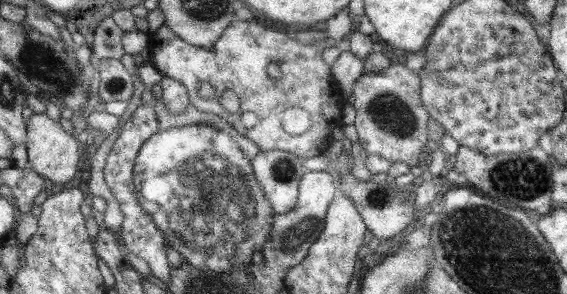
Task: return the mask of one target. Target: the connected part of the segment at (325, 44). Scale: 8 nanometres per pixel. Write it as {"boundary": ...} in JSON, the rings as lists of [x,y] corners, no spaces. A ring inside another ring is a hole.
{"boundary":[[[237,20],[220,36],[220,39],[210,48],[192,46],[180,39],[174,31],[165,25],[149,35],[149,63],[162,74],[180,82],[188,92],[189,105],[202,112],[209,112],[228,121],[242,136],[253,140],[264,150],[282,150],[292,153],[304,160],[323,154],[330,146],[332,130],[342,127],[342,108],[344,100],[335,78],[330,74],[330,66],[322,60],[322,52],[326,48],[336,47],[338,41],[326,38],[312,45],[305,46],[298,40],[290,38],[282,32],[268,30],[258,22]],[[276,64],[282,72],[278,78],[270,77],[268,66]],[[208,84],[216,90],[216,98],[202,100],[199,87]],[[226,90],[234,91],[240,97],[241,107],[237,113],[224,109],[218,99]],[[288,108],[302,108],[312,114],[312,126],[308,132],[292,138],[284,138],[284,128],[280,124],[280,112]],[[244,112],[254,112],[258,120],[256,126],[246,128],[242,123]]]}

